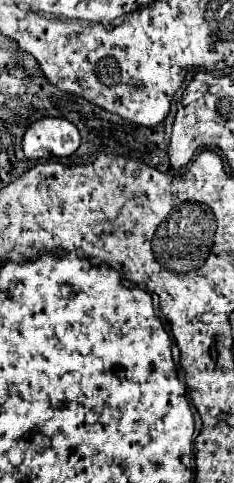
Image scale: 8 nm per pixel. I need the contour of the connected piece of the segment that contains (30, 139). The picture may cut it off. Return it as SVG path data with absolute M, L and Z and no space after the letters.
M45 117L29 125L23 135L23 153L31 161L63 159L77 151L81 135L67 119Z

